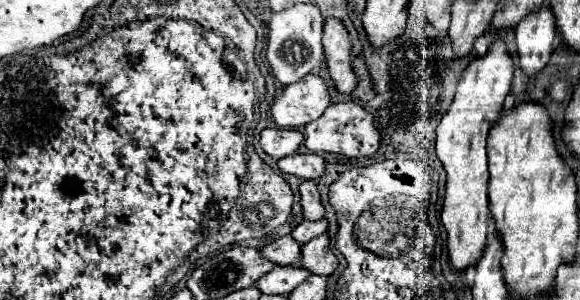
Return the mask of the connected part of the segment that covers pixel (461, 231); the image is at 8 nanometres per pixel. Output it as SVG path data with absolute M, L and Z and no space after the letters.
M495 37L485 57L473 59L459 79L453 105L437 125L437 157L447 173L447 191L441 221L447 231L449 267L457 273L477 265L487 245L489 199L487 199L487 137L511 91L513 59L507 55L501 37Z

